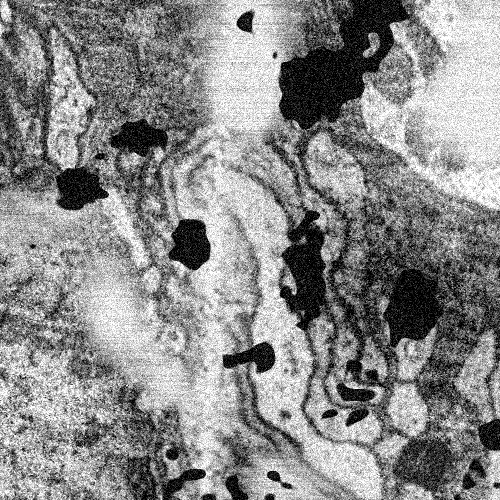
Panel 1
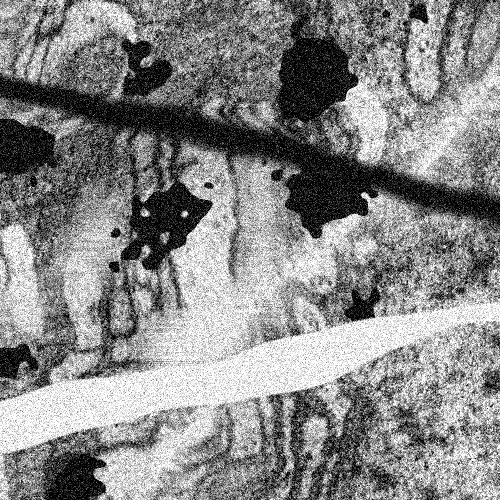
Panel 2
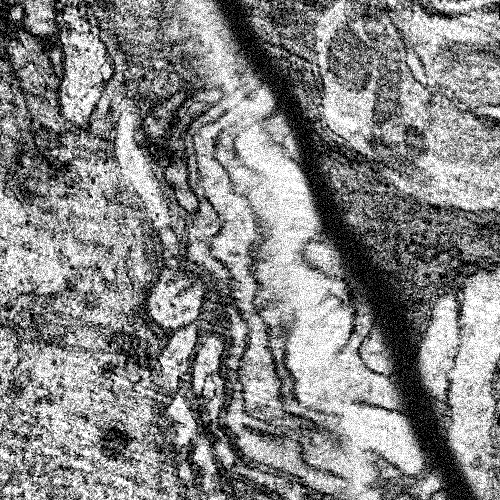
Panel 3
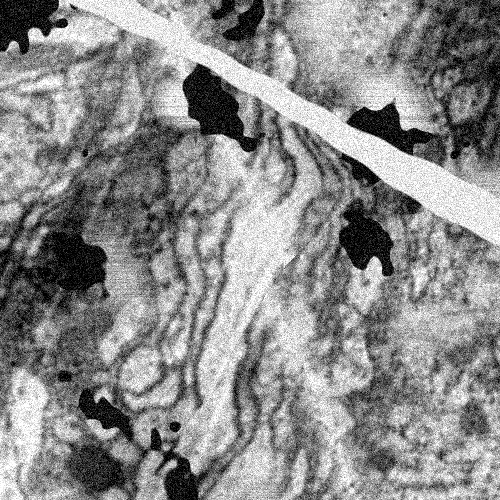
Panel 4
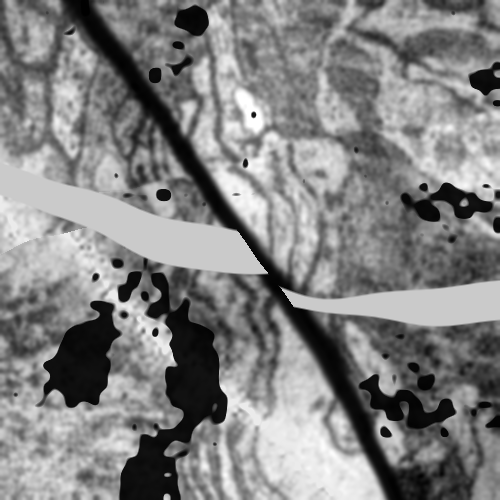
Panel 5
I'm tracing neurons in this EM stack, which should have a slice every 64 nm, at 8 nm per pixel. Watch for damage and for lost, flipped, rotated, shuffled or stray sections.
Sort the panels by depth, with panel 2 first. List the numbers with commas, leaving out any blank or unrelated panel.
2, 3, 1, 5, 4

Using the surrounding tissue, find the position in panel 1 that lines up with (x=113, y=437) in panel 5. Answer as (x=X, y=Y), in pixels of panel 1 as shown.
(x=76, y=441)

